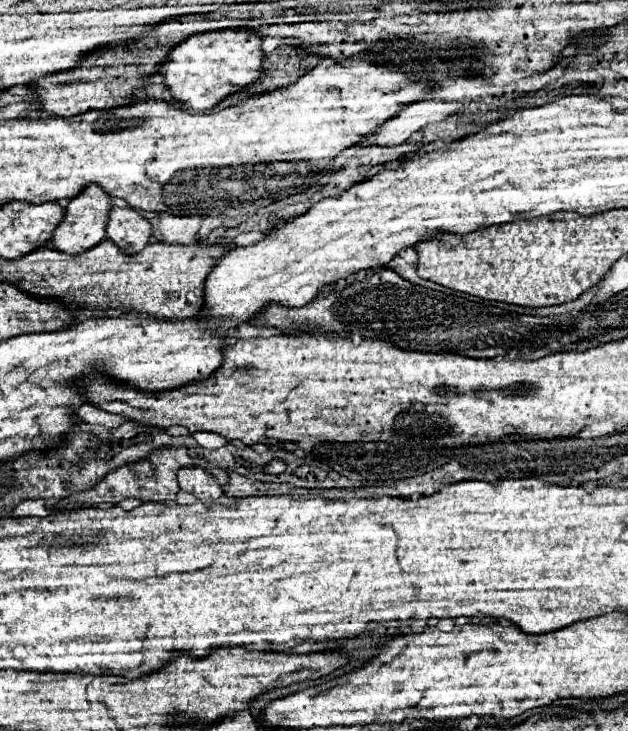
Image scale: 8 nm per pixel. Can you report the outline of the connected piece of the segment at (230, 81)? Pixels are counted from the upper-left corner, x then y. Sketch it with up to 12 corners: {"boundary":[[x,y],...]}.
{"boundary":[[252,31],[192,35],[160,75],[186,111],[260,81]]}

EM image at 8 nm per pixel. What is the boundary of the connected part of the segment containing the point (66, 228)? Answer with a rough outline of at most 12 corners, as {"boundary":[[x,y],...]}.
{"boundary":[[92,183],[68,203],[52,245],[72,255],[106,237],[110,195]]}

